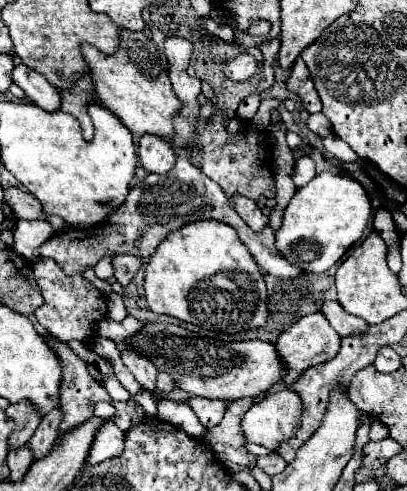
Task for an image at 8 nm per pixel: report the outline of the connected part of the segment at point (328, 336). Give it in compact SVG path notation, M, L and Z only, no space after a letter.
M320 311L304 315L302 319L298 319L294 325L290 325L288 329L284 329L278 339L276 339L276 351L280 361L286 367L286 375L284 375L284 385L292 385L298 381L298 377L312 365L320 365L326 363L328 359L332 359L338 353L340 347L340 337L338 333L332 329L332 325L324 319L324 315Z

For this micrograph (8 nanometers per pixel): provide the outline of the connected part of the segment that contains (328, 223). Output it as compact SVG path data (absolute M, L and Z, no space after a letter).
M324 171L300 187L284 209L284 223L276 233L276 247L282 257L308 273L328 271L342 255L366 235L372 219L372 201L358 179Z

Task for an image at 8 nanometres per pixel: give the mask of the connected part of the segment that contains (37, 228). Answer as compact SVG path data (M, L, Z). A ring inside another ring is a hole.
M18 221L14 227L14 251L26 261L36 257L36 249L52 237L48 221Z

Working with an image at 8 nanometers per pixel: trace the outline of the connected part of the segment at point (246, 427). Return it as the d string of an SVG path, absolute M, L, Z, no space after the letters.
M280 389L258 399L242 419L242 431L250 443L278 449L282 441L294 437L300 427L302 399L292 389Z

